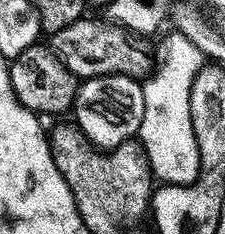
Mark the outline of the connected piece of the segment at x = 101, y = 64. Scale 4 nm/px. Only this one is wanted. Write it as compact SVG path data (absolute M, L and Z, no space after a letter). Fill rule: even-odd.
M80 19L69 23L60 33L52 33L49 37L50 48L56 50L63 61L75 74L76 78L86 79L89 77L104 77L105 75L125 75L143 79L152 72L151 57L143 49L138 49L130 41L128 30L105 21L87 21Z

